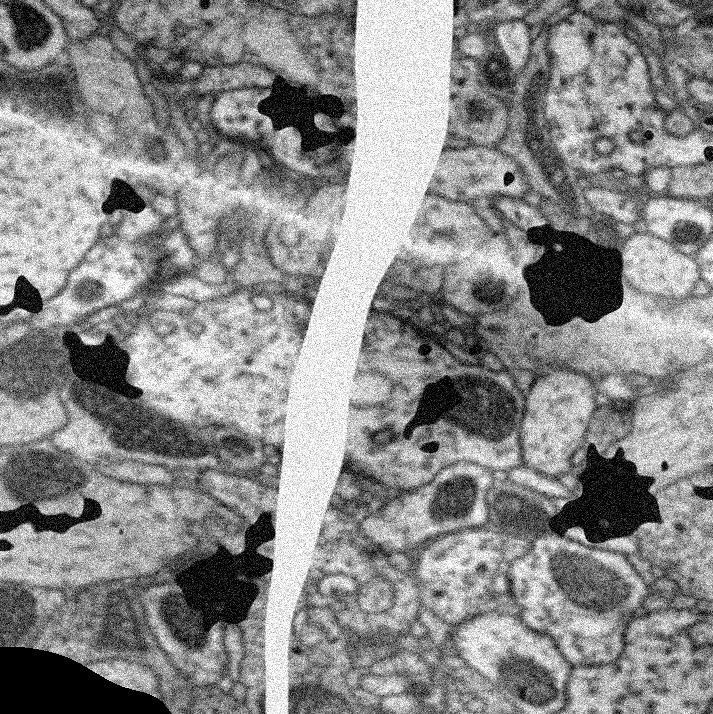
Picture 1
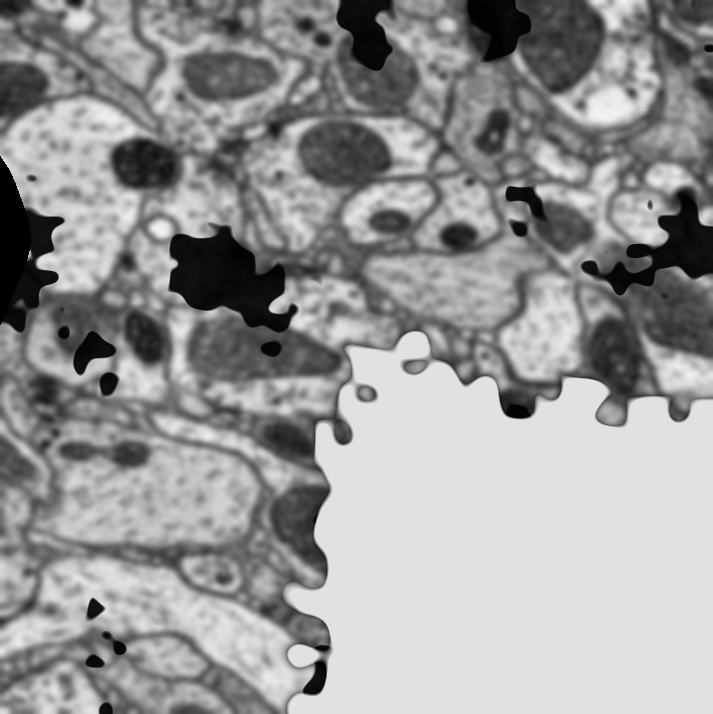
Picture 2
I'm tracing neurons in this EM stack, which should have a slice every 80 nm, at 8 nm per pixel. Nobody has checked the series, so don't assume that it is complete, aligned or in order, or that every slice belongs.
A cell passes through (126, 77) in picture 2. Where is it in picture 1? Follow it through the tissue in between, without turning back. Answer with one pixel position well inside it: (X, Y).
(107, 82)

